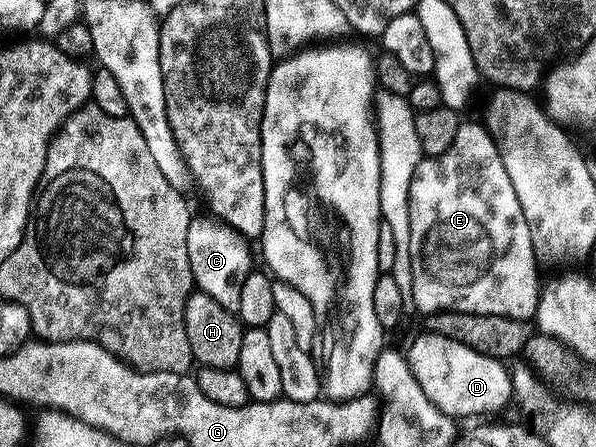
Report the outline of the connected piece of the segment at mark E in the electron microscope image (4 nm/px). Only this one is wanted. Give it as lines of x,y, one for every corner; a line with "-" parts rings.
461,121
458,136
454,136
454,144
442,152
437,158
421,157
418,168
410,180
408,193
410,208
410,260
412,261
412,293
410,302
421,310
421,315
437,314
440,310
457,310
458,312
474,312
475,314
493,314
510,318
535,319
536,305
540,302
542,281
536,275
536,253
532,230
528,227
526,216
522,216
522,204
518,204
518,196
514,192
514,184
510,184
510,176
506,172
506,164
500,155
500,147
496,139
491,137
483,125
476,122

